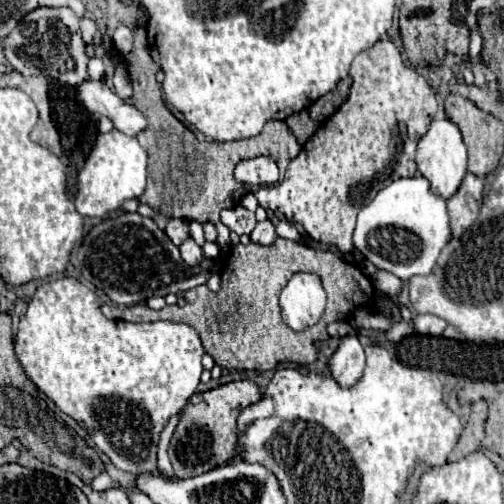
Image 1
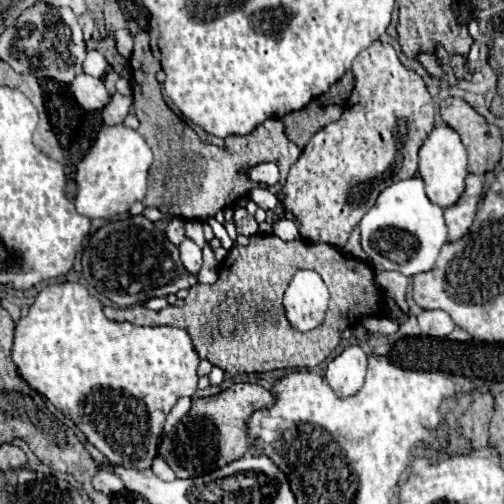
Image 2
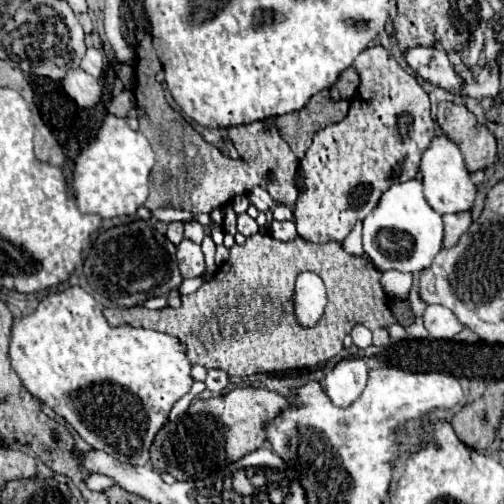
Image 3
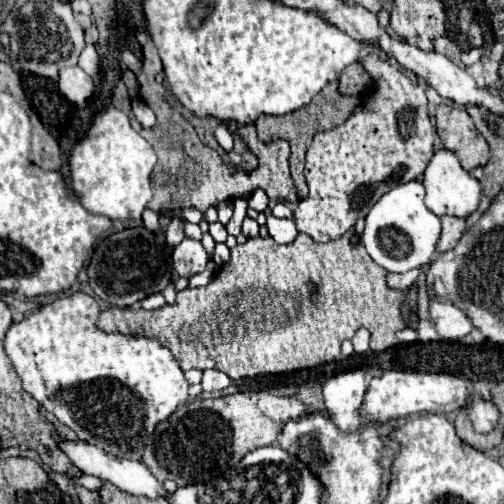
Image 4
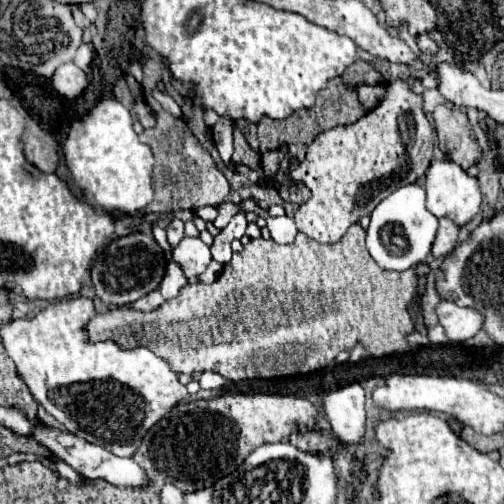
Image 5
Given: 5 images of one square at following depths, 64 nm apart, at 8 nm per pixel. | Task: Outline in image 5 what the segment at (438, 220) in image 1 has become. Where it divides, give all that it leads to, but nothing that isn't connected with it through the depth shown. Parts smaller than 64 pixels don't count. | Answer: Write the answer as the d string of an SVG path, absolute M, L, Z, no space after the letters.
M408 184L384 198L372 212L366 236L366 248L384 270L408 270L424 262L430 254L432 240L438 230L438 218L426 210L426 192L418 184Z

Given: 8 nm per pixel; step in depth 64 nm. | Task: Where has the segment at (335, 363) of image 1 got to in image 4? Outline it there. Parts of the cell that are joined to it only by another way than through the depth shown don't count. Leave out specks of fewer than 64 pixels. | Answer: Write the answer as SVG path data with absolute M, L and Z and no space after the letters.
M350 370L332 376L324 384L324 404L334 422L342 432L356 432L362 426L360 406L364 402L366 382L364 370Z

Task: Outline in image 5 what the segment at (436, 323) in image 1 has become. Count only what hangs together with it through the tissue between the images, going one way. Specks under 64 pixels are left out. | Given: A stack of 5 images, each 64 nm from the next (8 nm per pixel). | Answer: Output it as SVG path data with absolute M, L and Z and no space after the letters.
M442 300L436 308L440 324L452 342L464 342L474 338L484 324L484 316L476 308L462 308L450 300Z

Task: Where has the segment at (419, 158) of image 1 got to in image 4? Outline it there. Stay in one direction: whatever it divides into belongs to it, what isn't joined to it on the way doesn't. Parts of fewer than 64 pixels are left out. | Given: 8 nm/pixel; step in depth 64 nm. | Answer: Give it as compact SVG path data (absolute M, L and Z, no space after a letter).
M440 150L434 152L432 160L428 162L428 168L424 172L424 188L426 188L426 206L430 212L436 216L456 216L456 218L468 218L472 212L476 212L480 198L482 198L482 188L476 178L472 178L458 162L454 152Z

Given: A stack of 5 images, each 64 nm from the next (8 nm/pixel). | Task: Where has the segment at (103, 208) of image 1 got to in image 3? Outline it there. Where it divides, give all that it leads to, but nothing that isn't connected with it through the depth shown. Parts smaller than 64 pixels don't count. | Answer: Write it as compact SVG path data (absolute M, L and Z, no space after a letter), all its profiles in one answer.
M106 114L96 138L78 154L74 160L74 192L78 208L84 214L98 214L102 218L124 218L124 216L136 216L136 210L144 206L148 192L150 192L150 170L154 166L154 152L150 142L136 130L132 130L126 122L126 118Z

